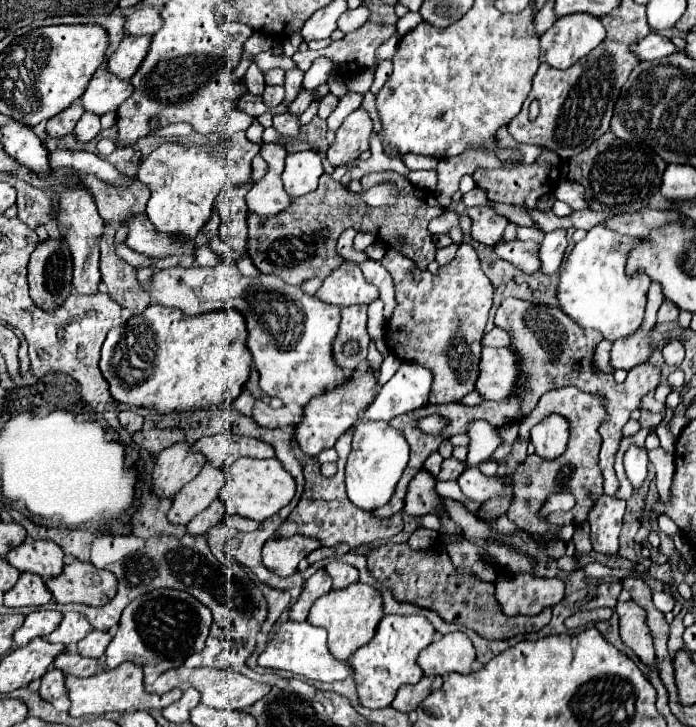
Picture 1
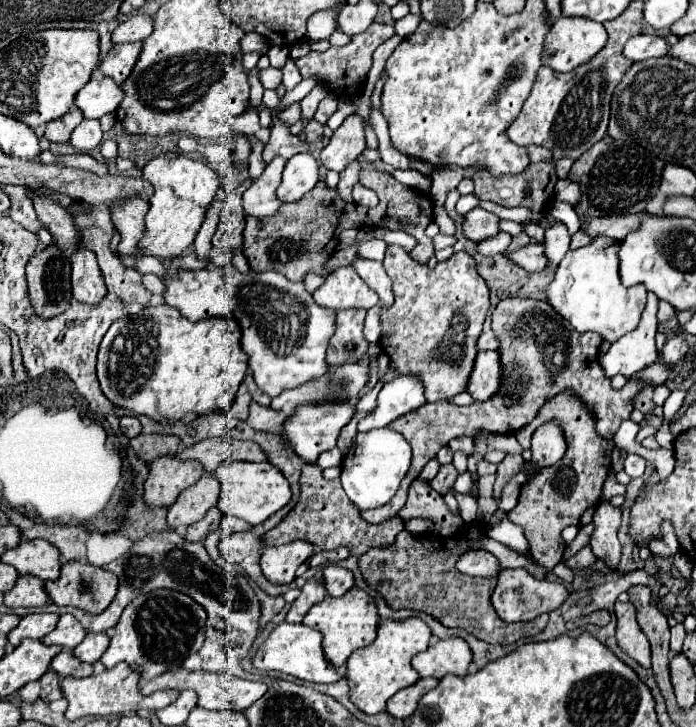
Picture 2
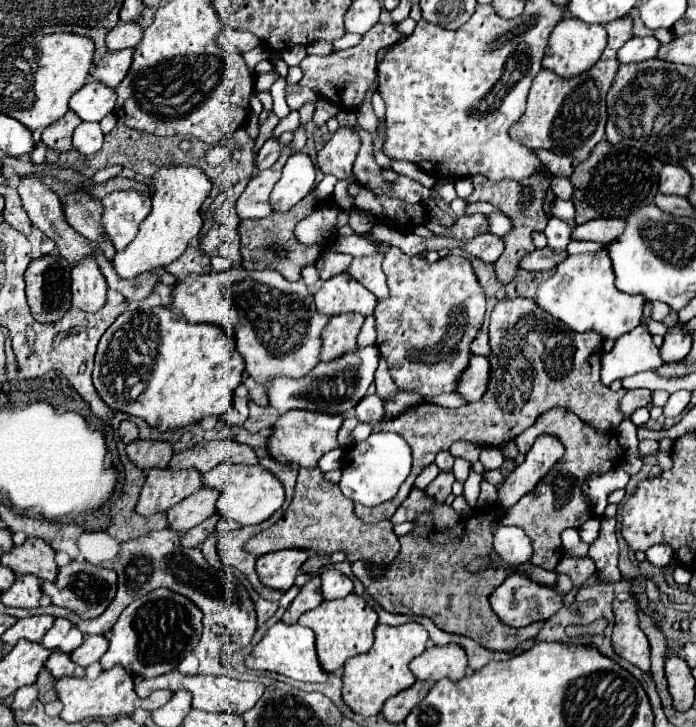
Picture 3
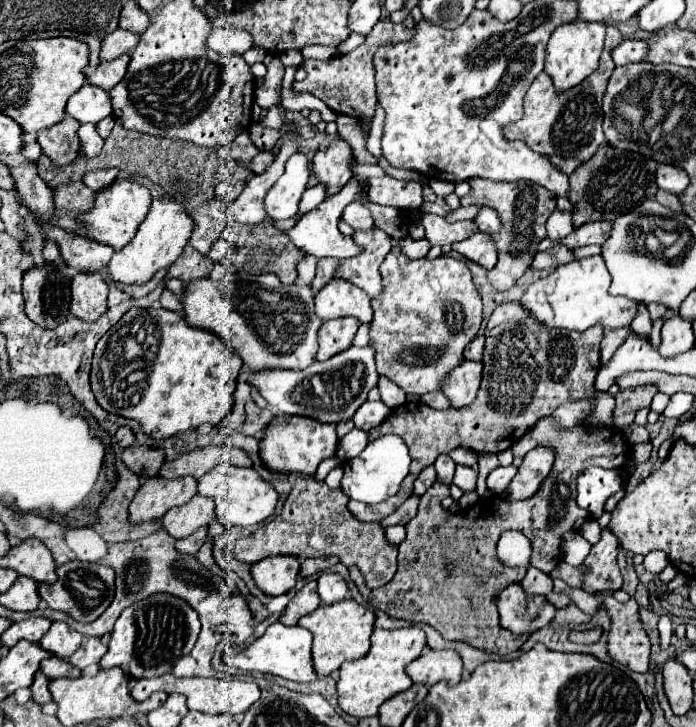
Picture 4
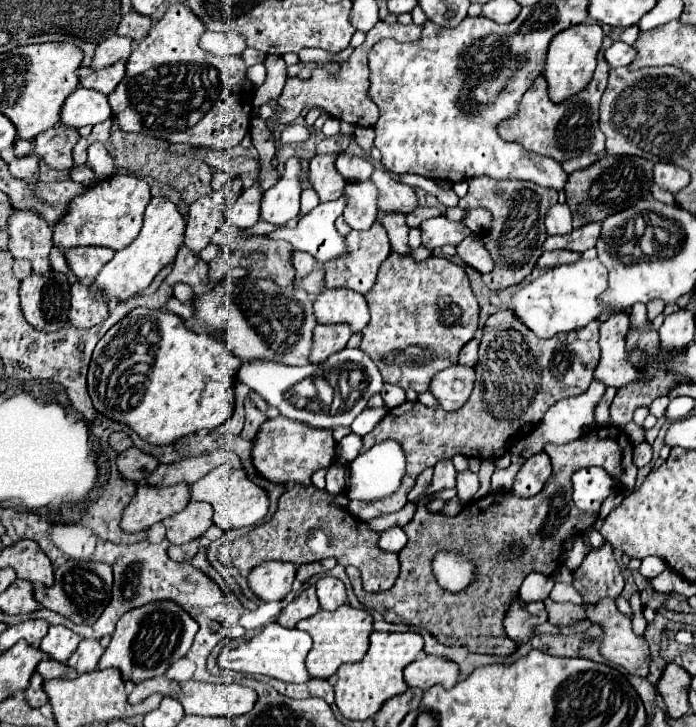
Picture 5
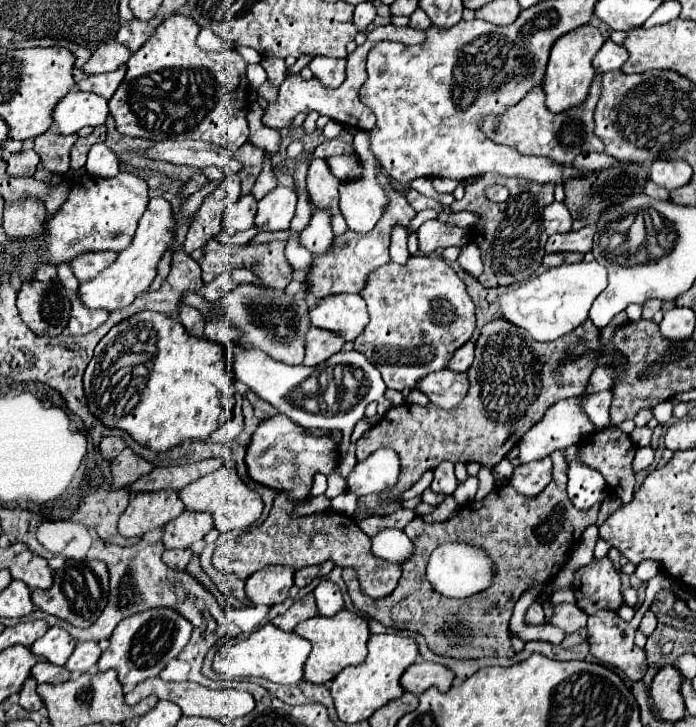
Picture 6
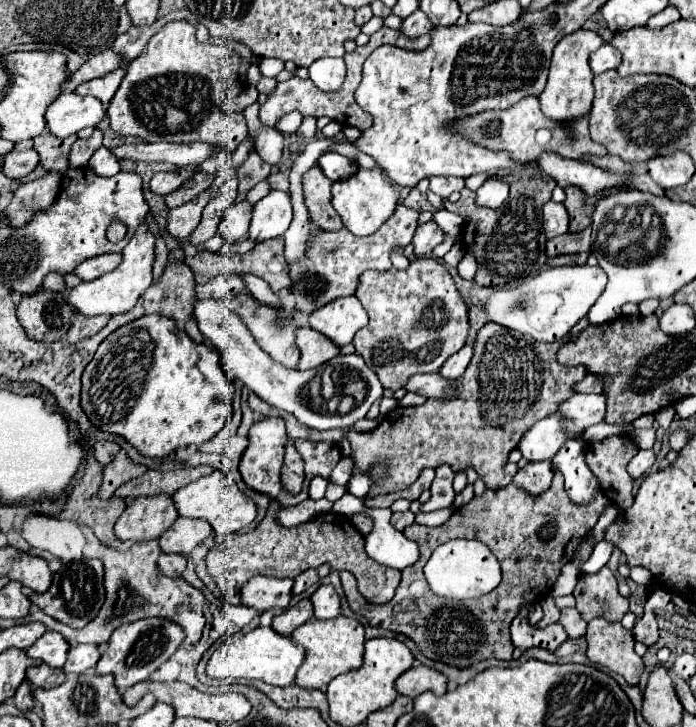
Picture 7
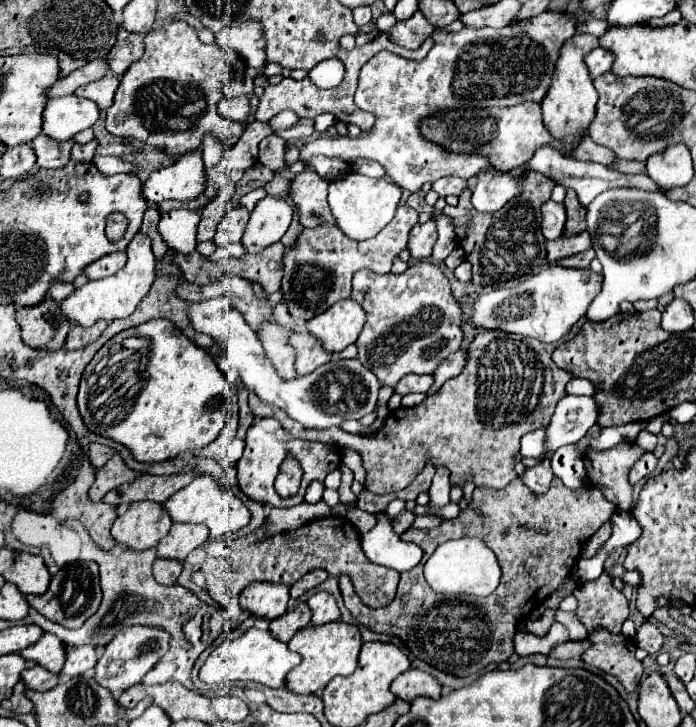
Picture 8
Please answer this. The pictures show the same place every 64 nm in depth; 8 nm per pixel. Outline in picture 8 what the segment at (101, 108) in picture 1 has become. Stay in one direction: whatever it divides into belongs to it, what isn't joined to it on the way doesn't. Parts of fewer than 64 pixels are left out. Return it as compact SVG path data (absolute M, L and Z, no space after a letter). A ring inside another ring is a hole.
M72 94L62 98L50 98L46 102L42 118L42 132L62 142L84 128L92 128L100 118L100 108L94 106L92 100L78 98Z

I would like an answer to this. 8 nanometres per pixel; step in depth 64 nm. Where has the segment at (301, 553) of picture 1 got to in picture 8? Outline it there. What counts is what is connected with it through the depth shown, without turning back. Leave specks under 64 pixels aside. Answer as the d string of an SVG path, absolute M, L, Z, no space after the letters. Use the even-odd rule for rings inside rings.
M252 582L240 594L240 606L262 618L278 618L286 612L290 600L290 586L274 582Z

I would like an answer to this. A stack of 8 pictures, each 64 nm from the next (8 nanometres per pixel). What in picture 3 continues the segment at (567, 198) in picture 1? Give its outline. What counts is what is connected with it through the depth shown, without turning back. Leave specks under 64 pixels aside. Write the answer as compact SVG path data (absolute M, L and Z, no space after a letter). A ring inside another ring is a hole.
M554 177L550 187L556 195L556 198L560 198L560 200L572 200L574 186L572 186L569 178Z

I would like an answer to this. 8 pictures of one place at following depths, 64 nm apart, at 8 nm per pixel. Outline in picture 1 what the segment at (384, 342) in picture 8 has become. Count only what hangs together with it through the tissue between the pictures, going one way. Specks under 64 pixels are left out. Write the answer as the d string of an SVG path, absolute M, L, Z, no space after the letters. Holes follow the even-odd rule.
M460 244L454 262L440 266L436 274L418 270L410 258L398 254L396 250L386 250L380 262L394 278L398 300L398 310L394 310L394 318L390 318L390 326L386 326L384 334L390 352L402 360L428 360L428 364L434 366L450 366L450 370L434 370L430 404L460 402L476 388L482 336L494 294L490 278L480 268L476 250L470 244Z

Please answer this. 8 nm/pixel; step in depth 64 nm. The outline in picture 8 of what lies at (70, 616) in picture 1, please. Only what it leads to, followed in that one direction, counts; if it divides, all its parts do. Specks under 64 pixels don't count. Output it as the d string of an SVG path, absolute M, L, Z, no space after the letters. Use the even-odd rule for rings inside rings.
M42 634L42 638L32 644L30 648L24 648L20 652L20 656L24 656L26 660L34 660L40 666L44 666L50 672L60 672L64 666L64 658L66 658L66 648L60 642L58 636L54 634Z

